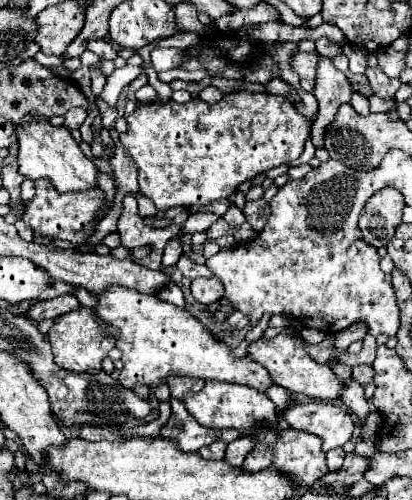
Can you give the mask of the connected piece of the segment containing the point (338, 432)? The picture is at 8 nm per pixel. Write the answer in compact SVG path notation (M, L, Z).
M331 402L295 404L293 408L285 410L283 416L289 428L319 436L323 440L325 452L349 442L355 428L355 422L345 406L337 406Z

